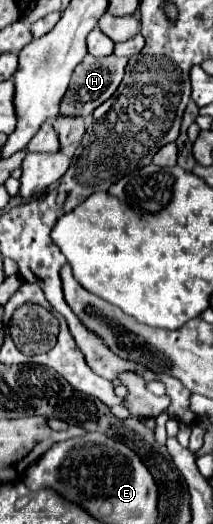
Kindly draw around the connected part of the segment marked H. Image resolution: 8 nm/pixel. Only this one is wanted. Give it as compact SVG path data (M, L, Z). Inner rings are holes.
M87 55L79 63L79 67L75 67L75 71L73 71L71 83L69 83L65 95L59 103L59 115L63 115L63 117L87 117L87 115L91 115L101 103L105 103L115 93L115 89L119 87L121 79L123 79L125 65L127 65L125 57L109 55L109 57L97 59L93 55Z

